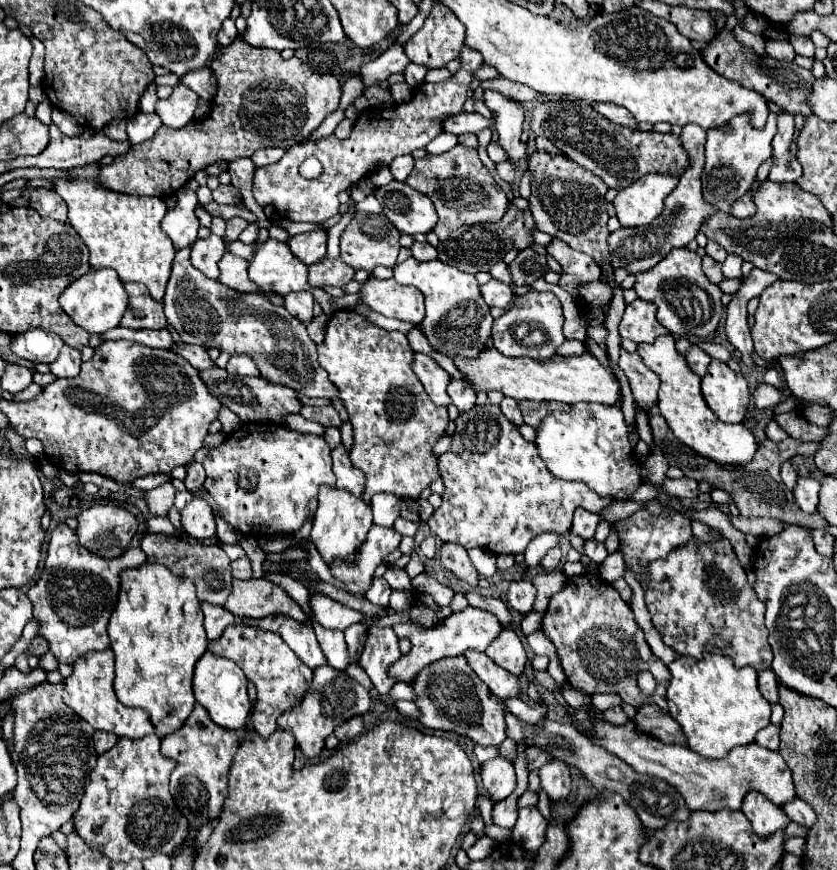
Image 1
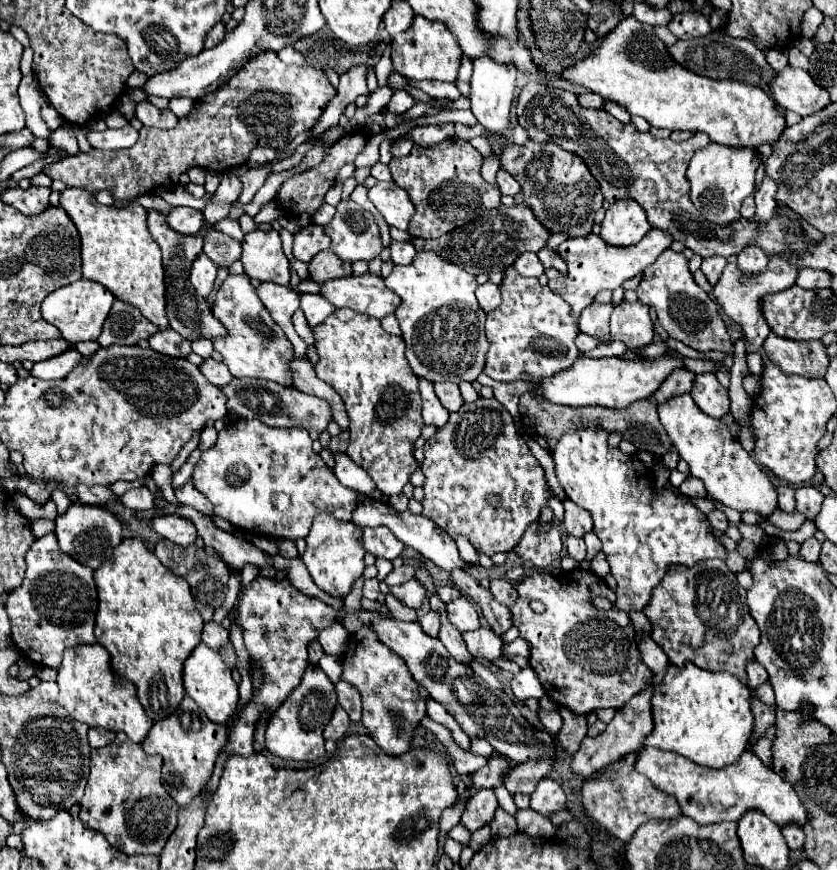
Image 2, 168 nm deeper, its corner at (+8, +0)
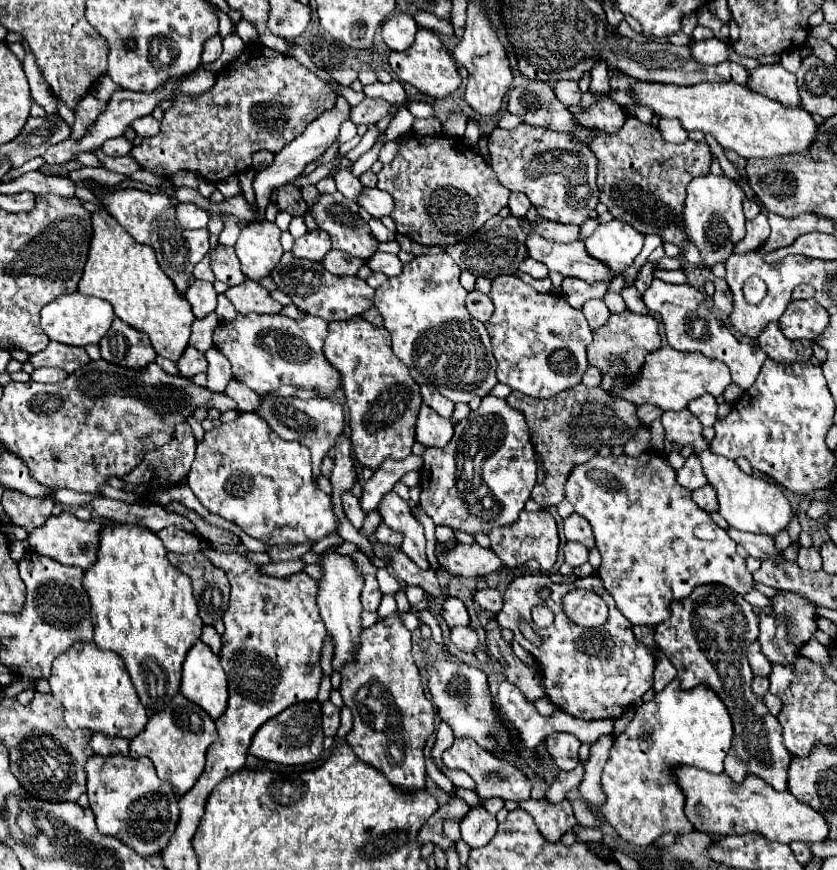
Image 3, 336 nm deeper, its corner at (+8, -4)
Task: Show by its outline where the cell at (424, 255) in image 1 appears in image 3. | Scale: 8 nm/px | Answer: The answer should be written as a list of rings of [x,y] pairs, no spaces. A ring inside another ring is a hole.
[[[377,251],[367,263],[373,273],[383,273],[387,277],[397,277],[403,267],[403,263],[399,261],[397,255],[389,255],[389,253],[381,253],[381,251]]]

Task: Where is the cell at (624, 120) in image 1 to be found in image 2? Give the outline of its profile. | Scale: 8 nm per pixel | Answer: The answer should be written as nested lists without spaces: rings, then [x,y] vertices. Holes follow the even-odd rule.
[[[591,91],[579,95],[577,99],[579,99],[579,103],[581,103],[583,107],[587,107],[587,109],[603,109],[603,103],[605,103],[605,99],[601,99],[601,95],[591,93]]]

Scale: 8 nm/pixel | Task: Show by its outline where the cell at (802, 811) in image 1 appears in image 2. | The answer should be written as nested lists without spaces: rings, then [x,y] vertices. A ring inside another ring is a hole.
[[[787,823],[783,829],[783,837],[787,841],[787,845],[797,851],[803,847],[803,841],[805,841],[805,833],[803,833],[803,827],[799,823]]]

